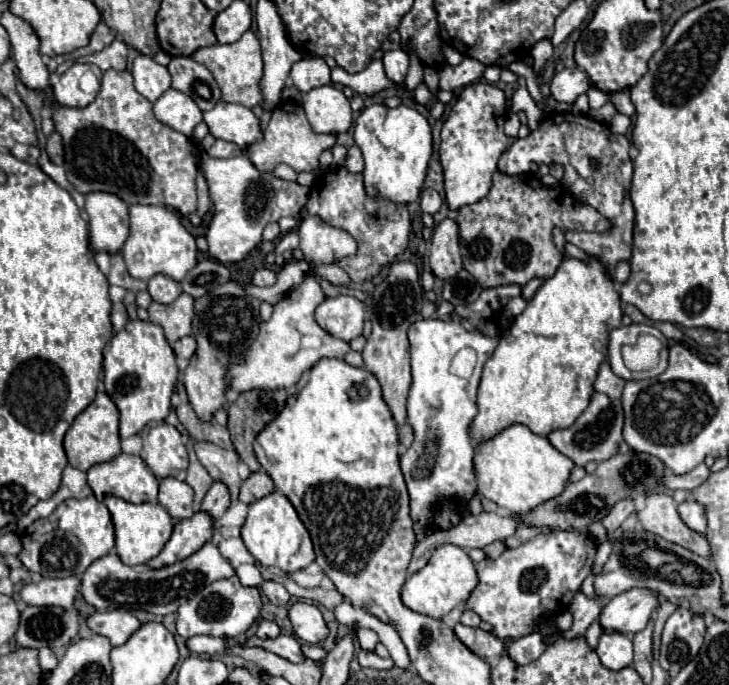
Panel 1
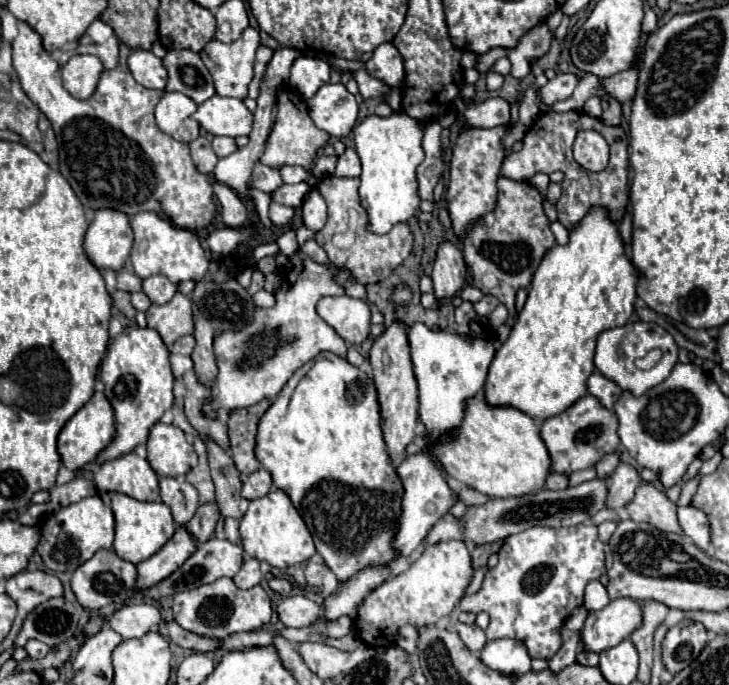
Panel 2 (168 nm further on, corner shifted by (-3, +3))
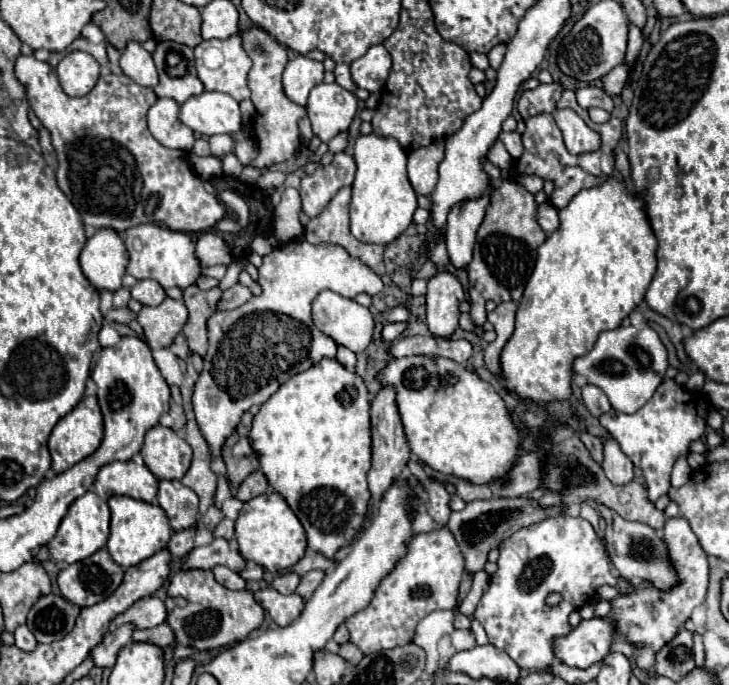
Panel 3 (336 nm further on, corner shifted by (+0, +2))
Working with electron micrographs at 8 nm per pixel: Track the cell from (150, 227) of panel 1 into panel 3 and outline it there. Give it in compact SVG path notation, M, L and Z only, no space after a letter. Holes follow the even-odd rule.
M143 223L125 231L125 247L129 251L127 273L135 279L155 279L163 289L169 289L173 285L185 289L193 285L201 275L201 265L195 257L195 243L189 235L181 231L173 231L163 225Z

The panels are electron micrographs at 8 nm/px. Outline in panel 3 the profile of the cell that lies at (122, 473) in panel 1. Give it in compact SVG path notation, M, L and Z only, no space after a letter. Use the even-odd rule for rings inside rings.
M113 461L99 469L95 479L95 491L101 499L127 495L151 503L157 495L157 483L157 477L145 465L135 465L133 461Z

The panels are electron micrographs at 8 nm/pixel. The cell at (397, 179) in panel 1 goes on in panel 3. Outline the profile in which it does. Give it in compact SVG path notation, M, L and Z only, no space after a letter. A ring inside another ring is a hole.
M371 133L357 139L353 157L357 163L357 175L349 205L351 235L363 243L389 245L413 223L413 211L417 209L417 195L407 179L407 155L393 137Z

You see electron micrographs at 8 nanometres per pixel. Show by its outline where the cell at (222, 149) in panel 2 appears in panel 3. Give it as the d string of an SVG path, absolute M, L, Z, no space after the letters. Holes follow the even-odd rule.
M211 135L209 145L211 145L211 155L221 159L221 157L225 157L227 153L231 153L231 151L233 151L235 141L233 141L233 137L231 137L231 135Z

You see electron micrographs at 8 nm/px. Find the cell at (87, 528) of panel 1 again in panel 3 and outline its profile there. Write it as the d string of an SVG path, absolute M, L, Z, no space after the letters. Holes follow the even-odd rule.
M87 491L85 495L73 501L57 529L57 535L47 543L47 549L57 563L77 563L105 547L107 537L109 537L109 509L101 503L101 499L93 491Z

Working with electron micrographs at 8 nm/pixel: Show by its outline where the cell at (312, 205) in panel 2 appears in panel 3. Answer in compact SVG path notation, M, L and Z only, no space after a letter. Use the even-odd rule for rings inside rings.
M335 153L331 165L317 165L317 169L311 175L305 175L301 179L301 201L303 211L309 217L319 215L325 205L335 197L335 193L351 185L355 179L355 161L347 153Z

